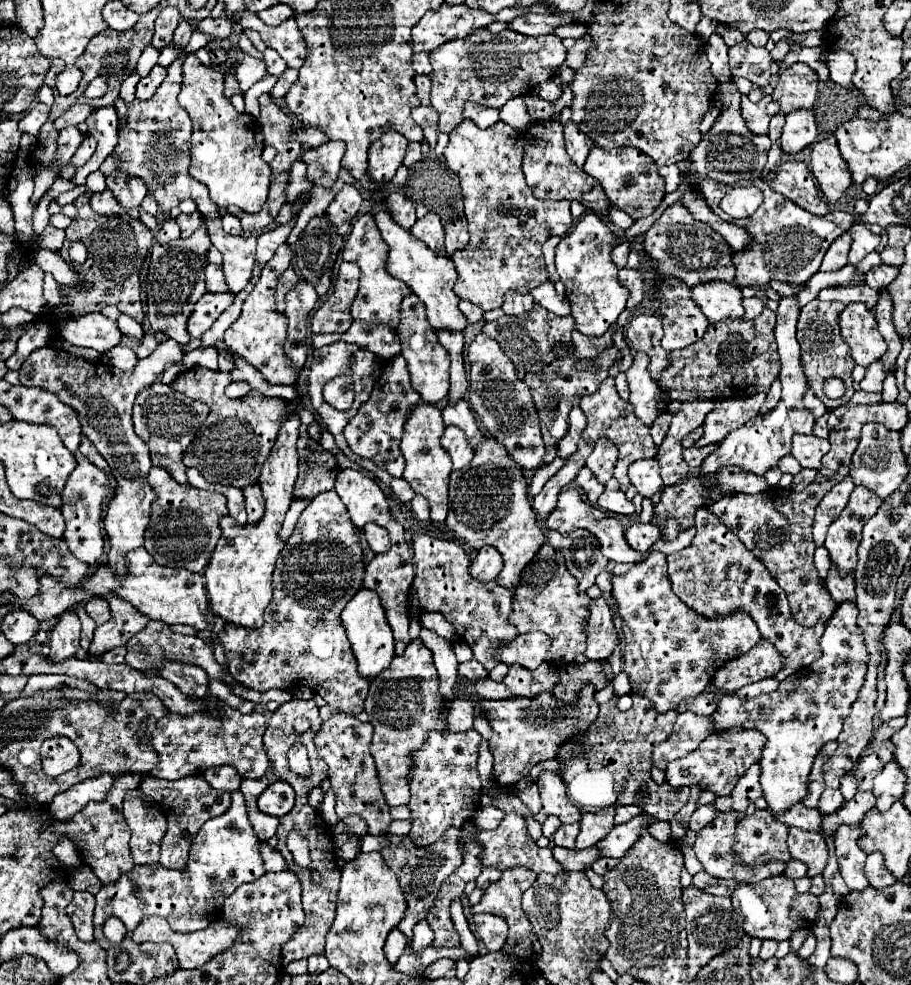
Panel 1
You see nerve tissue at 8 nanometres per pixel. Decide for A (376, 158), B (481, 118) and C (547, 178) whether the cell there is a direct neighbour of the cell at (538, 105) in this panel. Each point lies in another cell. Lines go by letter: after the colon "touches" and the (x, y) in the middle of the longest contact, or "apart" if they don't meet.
A: apart
B: apart
C: touches (547, 119)

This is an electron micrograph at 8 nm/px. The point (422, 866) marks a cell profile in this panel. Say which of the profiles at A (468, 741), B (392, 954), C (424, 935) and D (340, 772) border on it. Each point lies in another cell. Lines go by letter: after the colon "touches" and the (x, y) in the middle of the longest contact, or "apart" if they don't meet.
A: touches (435, 841)
B: touches (402, 933)
C: touches (413, 927)
D: touches (377, 835)

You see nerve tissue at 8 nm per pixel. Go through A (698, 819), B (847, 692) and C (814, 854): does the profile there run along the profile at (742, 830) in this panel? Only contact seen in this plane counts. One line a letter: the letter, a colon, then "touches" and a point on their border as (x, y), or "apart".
A: apart
B: touches (771, 812)
C: touches (787, 843)

